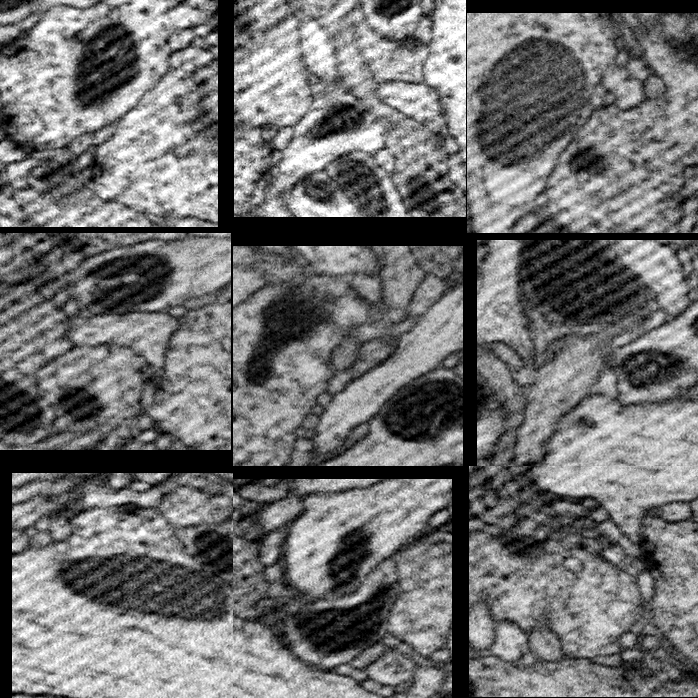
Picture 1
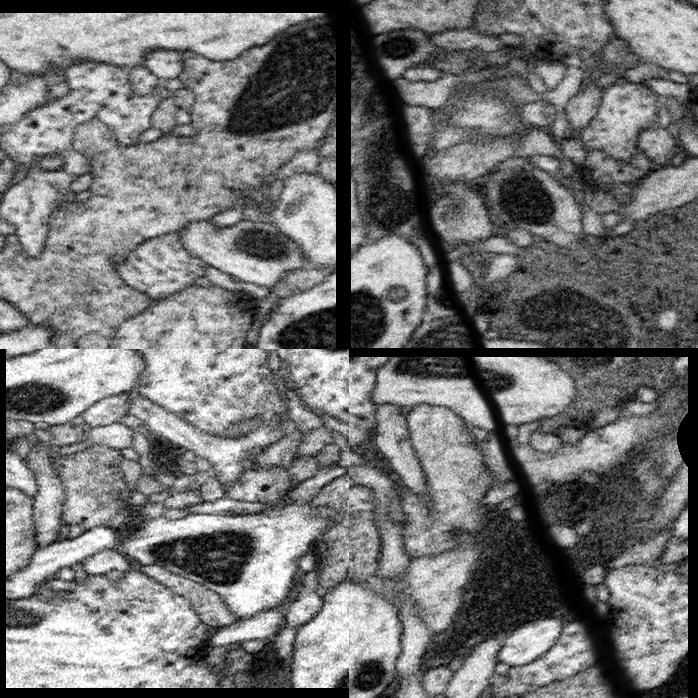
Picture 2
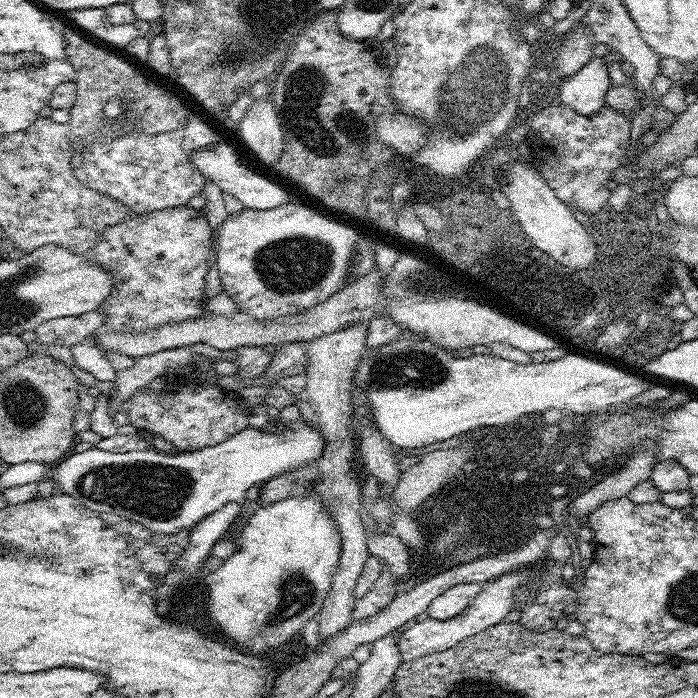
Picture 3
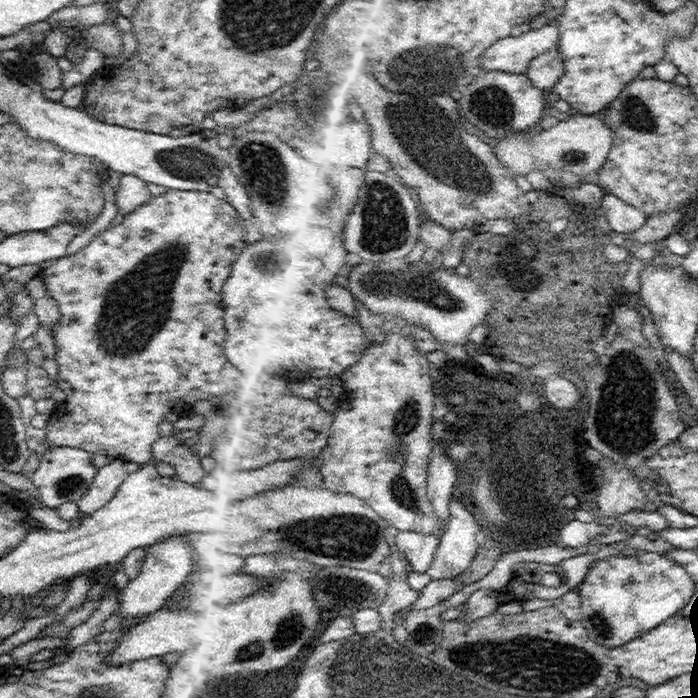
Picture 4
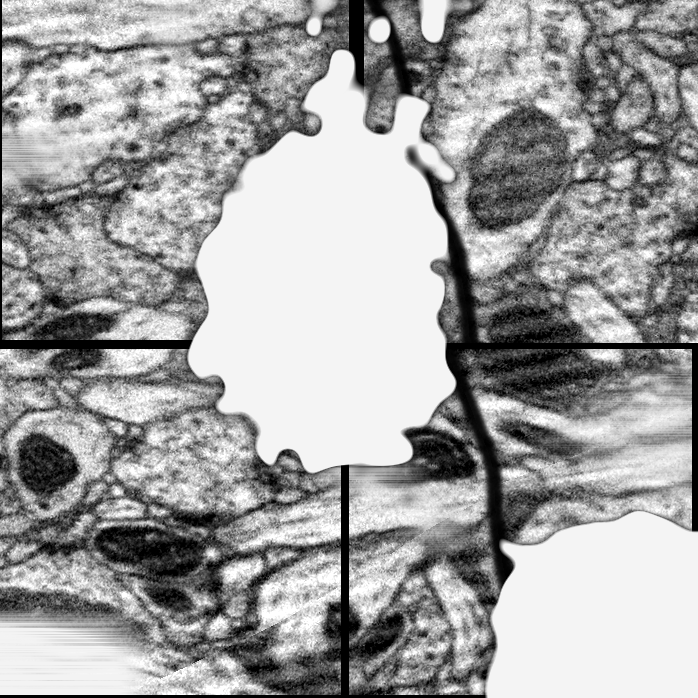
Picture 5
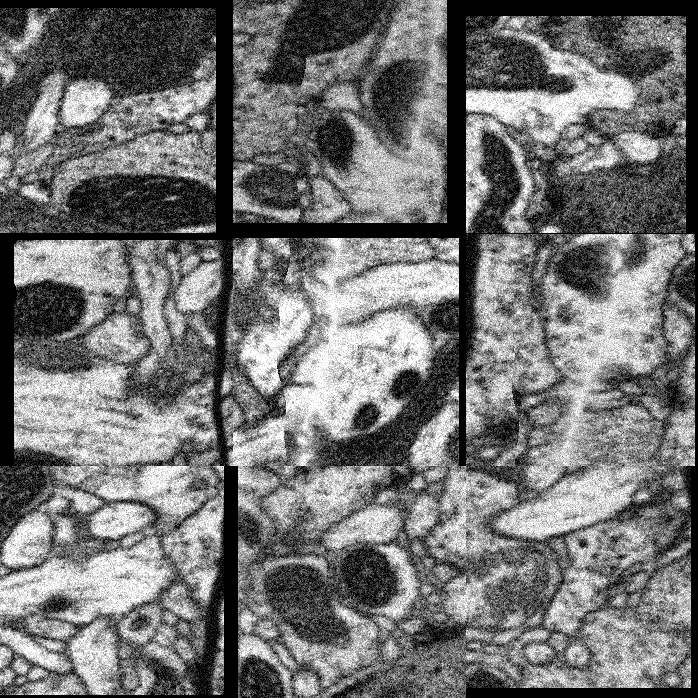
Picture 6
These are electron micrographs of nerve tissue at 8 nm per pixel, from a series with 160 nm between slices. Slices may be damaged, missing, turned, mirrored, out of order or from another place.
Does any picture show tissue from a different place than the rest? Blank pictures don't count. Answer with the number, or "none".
none

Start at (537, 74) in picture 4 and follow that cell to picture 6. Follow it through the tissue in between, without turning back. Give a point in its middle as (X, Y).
(424, 514)

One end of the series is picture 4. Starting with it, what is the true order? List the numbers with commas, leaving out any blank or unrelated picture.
4, 6, 2, 3, 5, 1

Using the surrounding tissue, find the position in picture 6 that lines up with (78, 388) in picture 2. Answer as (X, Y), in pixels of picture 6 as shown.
(131, 587)

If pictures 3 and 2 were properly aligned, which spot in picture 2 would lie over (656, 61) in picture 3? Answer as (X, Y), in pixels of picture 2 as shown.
(678, 84)

